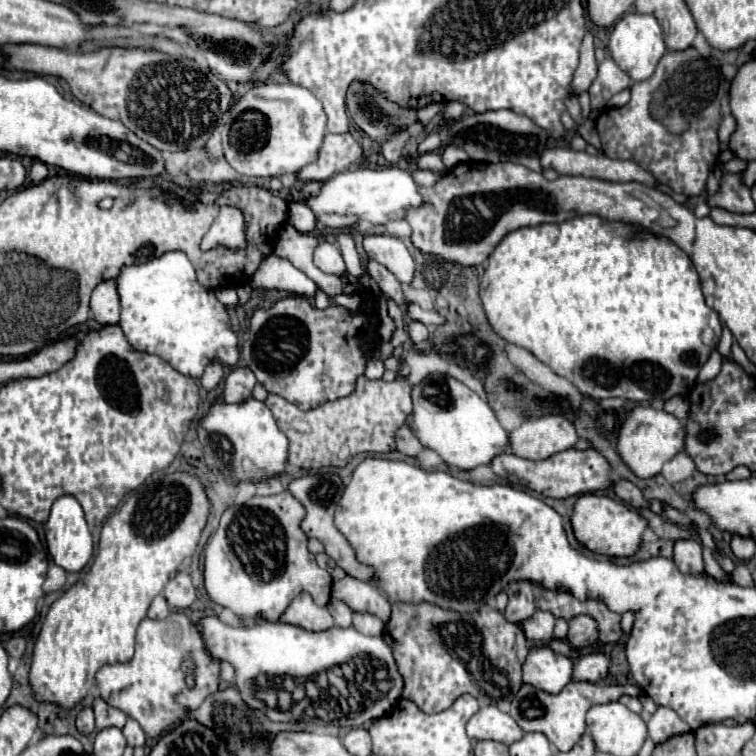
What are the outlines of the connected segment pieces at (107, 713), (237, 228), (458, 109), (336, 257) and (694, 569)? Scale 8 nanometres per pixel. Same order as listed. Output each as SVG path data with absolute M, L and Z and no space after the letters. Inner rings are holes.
M96 697L92 701L92 709L94 709L94 717L96 717L96 729L106 729L106 727L124 727L126 723L126 713L122 713L120 709L108 705L104 699Z
M222 207L216 221L212 223L208 235L202 241L202 249L208 251L216 245L224 245L228 249L246 247L244 239L244 217L236 207Z
M450 101L450 103L446 103L444 105L444 109L442 109L442 119L444 121L452 121L452 119L458 119L462 113L464 113L464 105L462 103L456 103L456 101Z
M328 241L320 243L314 251L314 265L324 273L334 273L334 275L346 273L346 265L336 243L328 243Z
M680 539L674 541L674 557L672 561L682 573L690 575L702 575L704 573L704 561L702 561L702 545L694 539Z

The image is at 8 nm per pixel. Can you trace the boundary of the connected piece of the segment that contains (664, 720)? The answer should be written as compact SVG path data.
M658 707L648 721L650 739L654 743L664 743L664 739L668 739L668 735L676 735L676 731L690 731L690 727L670 707Z

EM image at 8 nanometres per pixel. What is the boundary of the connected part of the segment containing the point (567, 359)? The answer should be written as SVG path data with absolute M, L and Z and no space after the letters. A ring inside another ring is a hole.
M580 215L580 217L572 217L568 221L562 221L562 223L522 227L522 229L508 233L498 243L498 247L492 251L492 255L488 259L488 267L486 267L486 271L482 275L482 283L480 283L480 299L482 299L486 317L492 325L492 329L502 339L528 349L536 359L540 359L554 373L568 379L572 385L576 385L584 395L588 395L592 399L622 397L622 399L630 399L630 401L654 401L654 399L666 401L676 395L686 395L694 387L702 365L708 361L712 349L716 347L716 343L720 339L720 329L722 329L718 313L714 309L710 309L704 301L702 283L700 283L698 271L694 269L694 263L678 245L674 245L668 237L654 235L648 229L642 229L642 227L636 227L636 225L630 225L624 221L606 221L598 215ZM706 327L710 327L714 331L712 345L704 345L700 341L700 335Z

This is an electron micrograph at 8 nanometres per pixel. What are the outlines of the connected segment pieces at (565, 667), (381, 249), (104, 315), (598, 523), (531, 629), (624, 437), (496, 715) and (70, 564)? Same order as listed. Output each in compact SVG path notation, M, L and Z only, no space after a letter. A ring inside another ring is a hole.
M536 645L524 663L524 683L548 693L560 693L572 679L574 663L566 655L554 653L546 645Z
M366 235L364 251L370 259L384 265L400 283L410 283L414 277L414 259L406 245L392 235Z
M102 281L92 291L90 311L94 313L94 319L100 325L114 325L120 319L120 297L116 295L116 283L114 281Z
M586 493L580 495L572 511L572 527L576 539L594 553L608 557L632 557L642 541L642 533L648 527L648 521L622 501L616 501L608 495Z
M536 611L532 617L528 617L522 627L532 643L548 643L552 639L554 631L554 615L550 611Z
M646 405L634 407L618 429L618 453L636 477L646 479L658 475L662 465L670 461L678 451L682 451L682 447L684 447L684 425L674 415Z
M496 705L480 707L478 713L474 713L466 725L466 733L470 739L490 739L500 741L504 745L512 745L516 739L522 739L524 731L518 727L518 723L504 711L500 711Z
M62 495L54 501L50 517L44 523L44 537L46 537L48 553L52 555L54 563L64 567L66 571L80 571L92 557L92 551L94 551L92 535L90 535L90 529L86 525L84 511L82 511L80 503L72 495Z

